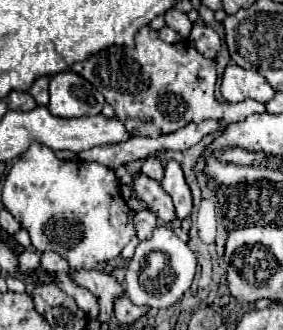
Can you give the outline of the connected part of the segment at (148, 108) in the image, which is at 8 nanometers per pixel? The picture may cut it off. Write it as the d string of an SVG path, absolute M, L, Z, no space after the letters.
M141 28L137 46L133 50L125 46L111 46L99 54L89 56L83 62L71 66L71 72L85 76L113 106L117 120L121 120L131 136L157 138L161 134L173 134L185 124L203 122L207 118L219 118L227 124L241 122L251 114L263 114L265 104L245 100L239 104L219 102L213 96L215 90L215 60L201 56L189 42L167 44L155 30Z

